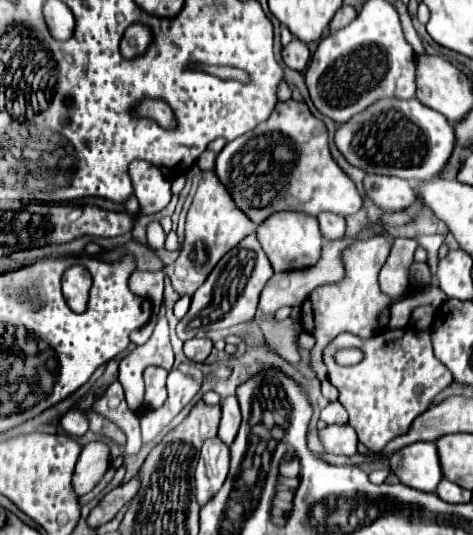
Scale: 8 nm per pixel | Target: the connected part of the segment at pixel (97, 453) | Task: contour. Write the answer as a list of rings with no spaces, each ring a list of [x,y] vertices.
[[[89,443],[79,455],[71,481],[77,497],[89,493],[97,485],[97,481],[105,475],[107,467],[109,467],[109,447],[105,443]]]

